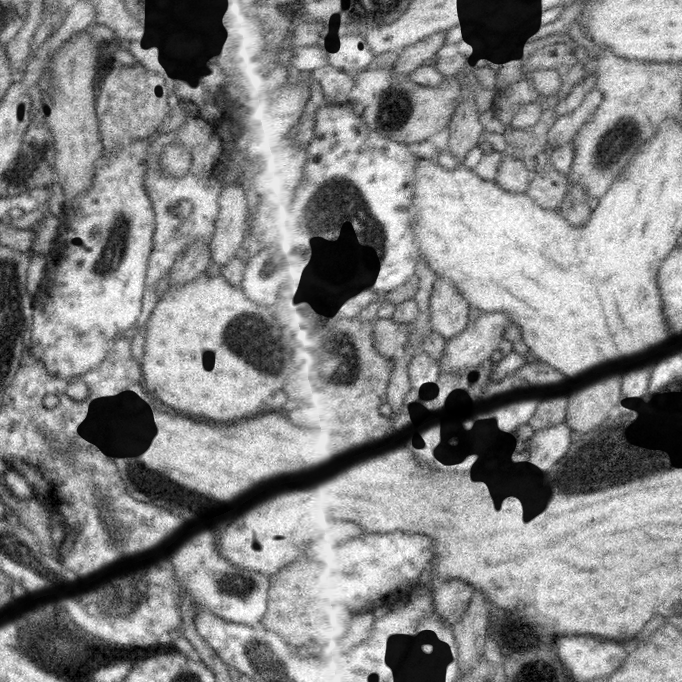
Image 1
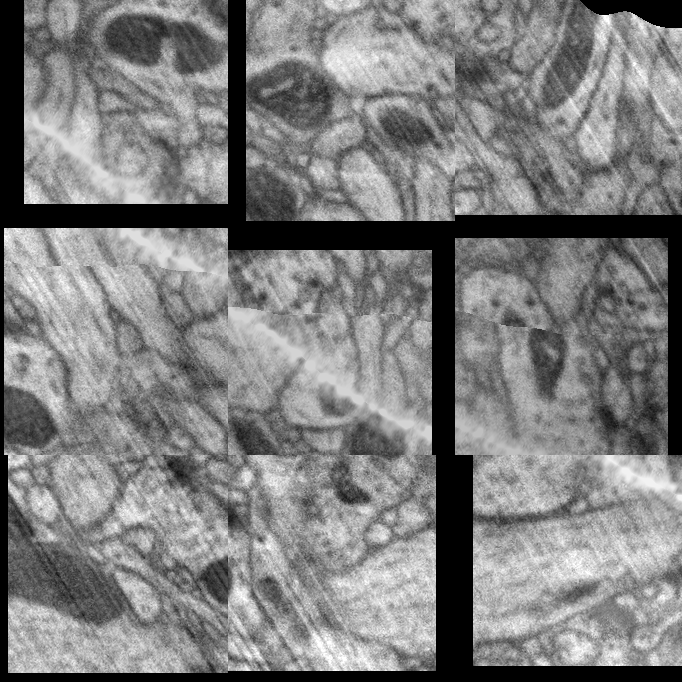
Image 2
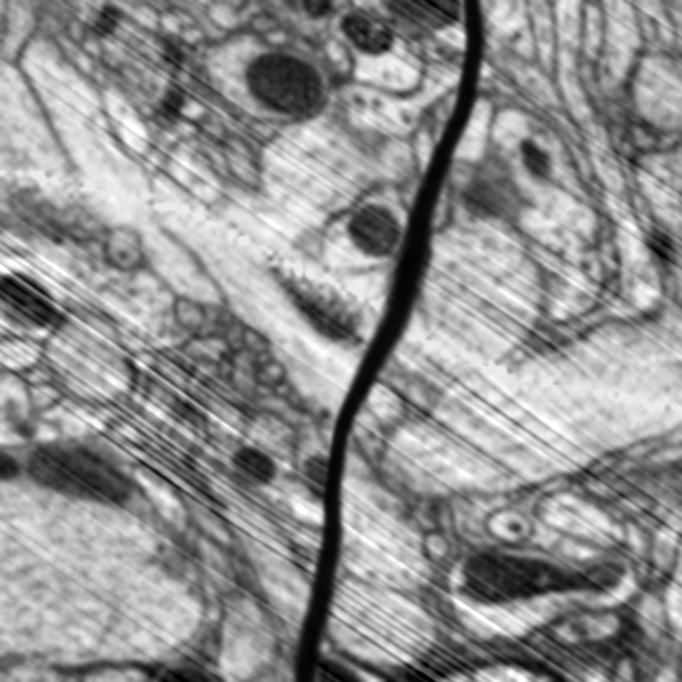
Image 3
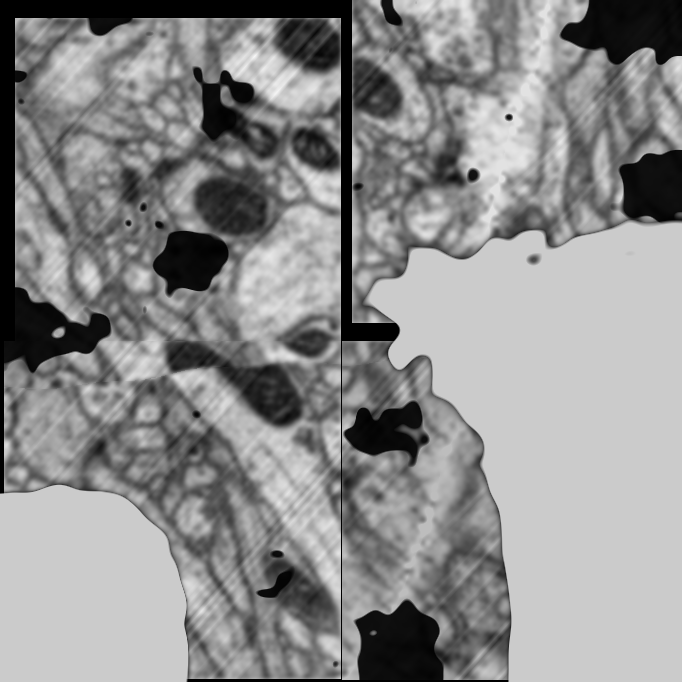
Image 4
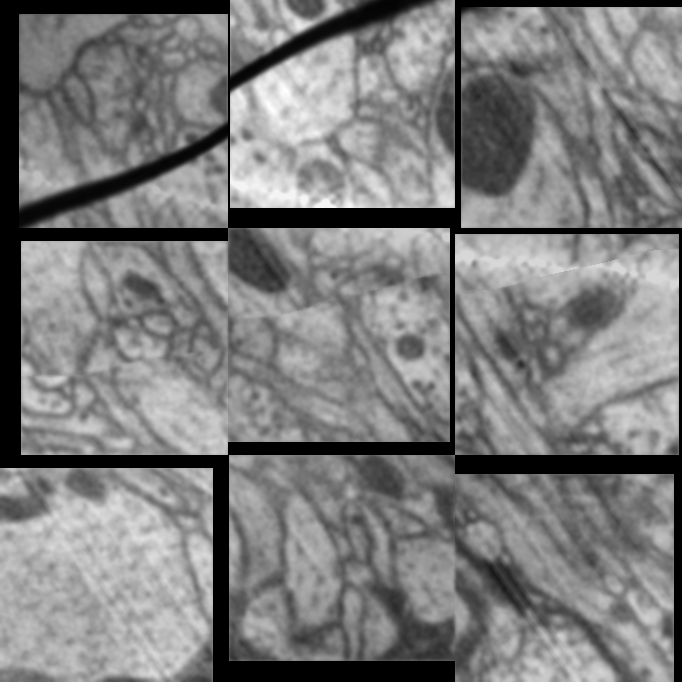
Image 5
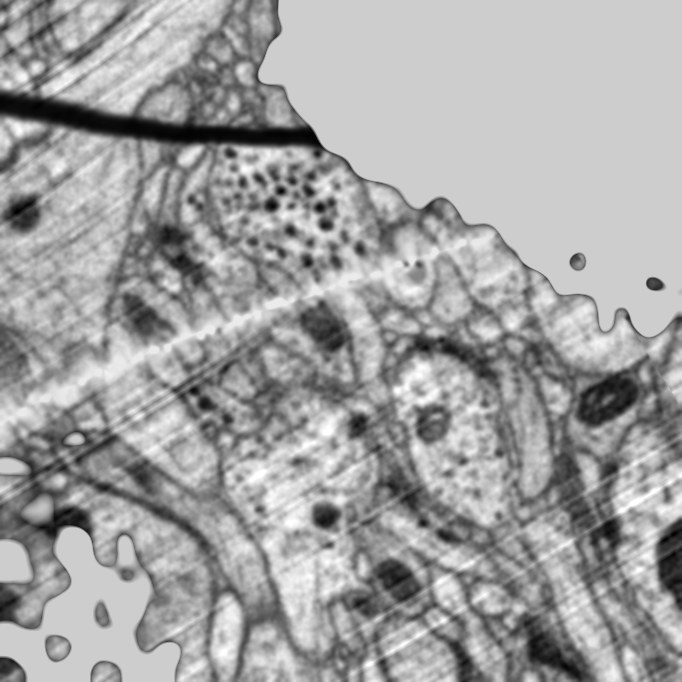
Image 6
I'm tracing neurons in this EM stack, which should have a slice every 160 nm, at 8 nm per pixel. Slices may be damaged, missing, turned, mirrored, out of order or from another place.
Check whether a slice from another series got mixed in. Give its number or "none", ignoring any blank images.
none

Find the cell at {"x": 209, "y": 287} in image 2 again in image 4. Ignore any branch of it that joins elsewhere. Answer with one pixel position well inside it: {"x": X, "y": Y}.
{"x": 175, "y": 326}

